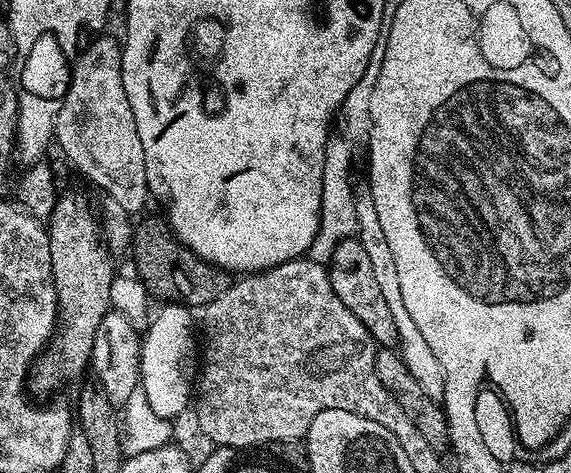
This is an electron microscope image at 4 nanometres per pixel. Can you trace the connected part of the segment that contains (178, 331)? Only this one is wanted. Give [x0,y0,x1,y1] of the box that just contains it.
[139,302,197,418]

